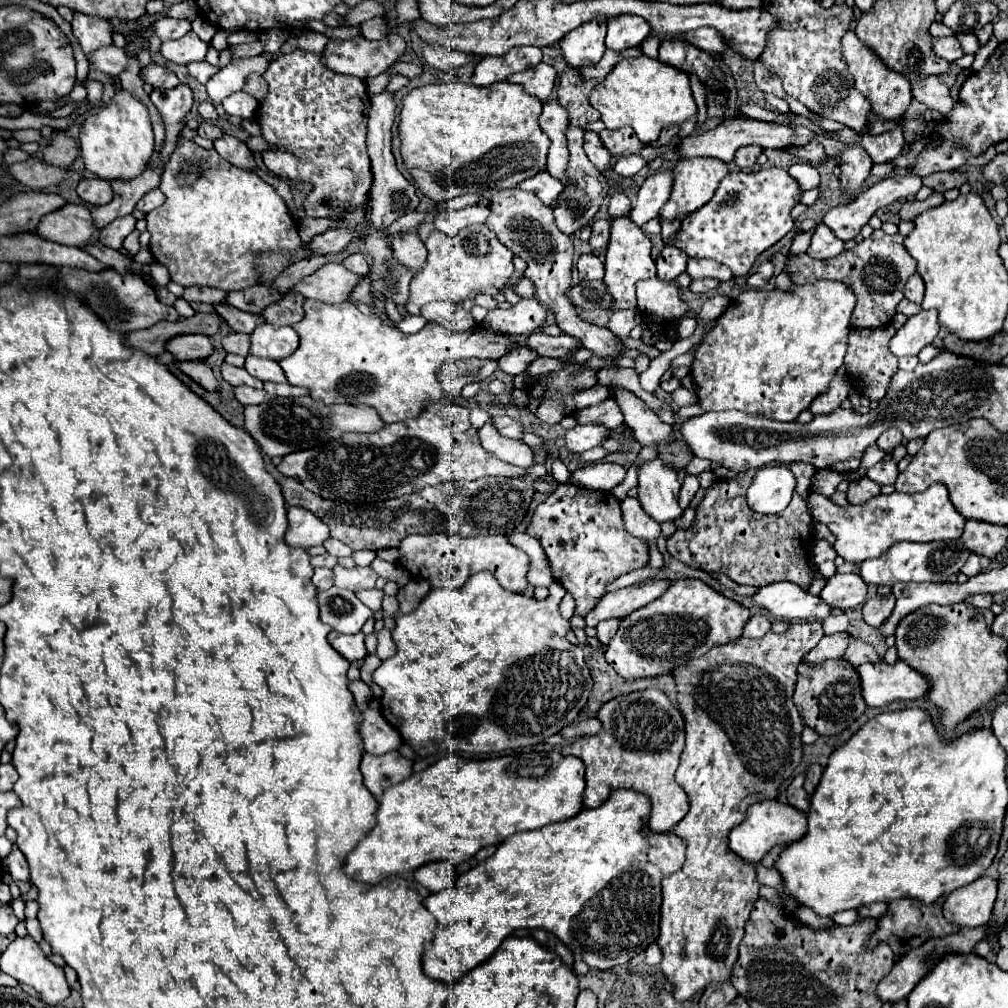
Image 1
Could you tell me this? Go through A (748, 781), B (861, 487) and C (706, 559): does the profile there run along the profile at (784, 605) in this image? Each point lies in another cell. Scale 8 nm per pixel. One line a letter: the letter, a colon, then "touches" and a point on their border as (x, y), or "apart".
A: touches (805, 620)
B: apart
C: touches (786, 581)

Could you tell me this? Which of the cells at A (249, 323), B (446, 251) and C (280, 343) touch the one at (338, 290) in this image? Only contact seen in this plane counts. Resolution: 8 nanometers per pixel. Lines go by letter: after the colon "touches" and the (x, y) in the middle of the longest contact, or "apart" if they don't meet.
A: apart
B: apart
C: apart

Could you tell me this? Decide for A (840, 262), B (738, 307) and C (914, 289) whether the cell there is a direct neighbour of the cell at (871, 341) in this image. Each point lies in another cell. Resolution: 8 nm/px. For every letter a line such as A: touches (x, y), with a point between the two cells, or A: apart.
A: touches (871, 328)
B: touches (847, 346)
C: apart

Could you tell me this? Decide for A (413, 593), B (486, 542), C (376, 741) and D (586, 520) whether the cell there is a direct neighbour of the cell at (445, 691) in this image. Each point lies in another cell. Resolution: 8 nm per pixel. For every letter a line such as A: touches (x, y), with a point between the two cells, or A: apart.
A: touches (417, 605)
B: touches (477, 573)
C: touches (391, 726)
D: touches (560, 585)

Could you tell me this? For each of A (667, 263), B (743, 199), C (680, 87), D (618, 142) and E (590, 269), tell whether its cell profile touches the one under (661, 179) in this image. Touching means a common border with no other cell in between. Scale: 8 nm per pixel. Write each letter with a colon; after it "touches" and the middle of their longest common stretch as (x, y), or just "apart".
A: apart
B: apart
C: apart
D: apart
E: apart

